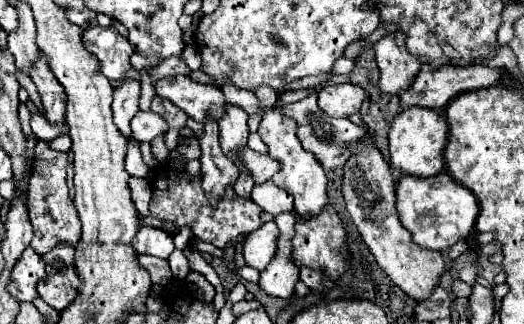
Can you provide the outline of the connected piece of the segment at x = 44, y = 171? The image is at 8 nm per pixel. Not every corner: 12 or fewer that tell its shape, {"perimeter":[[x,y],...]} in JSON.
{"perimeter":[[38,142],[28,184],[38,254],[80,240],[66,152]]}

